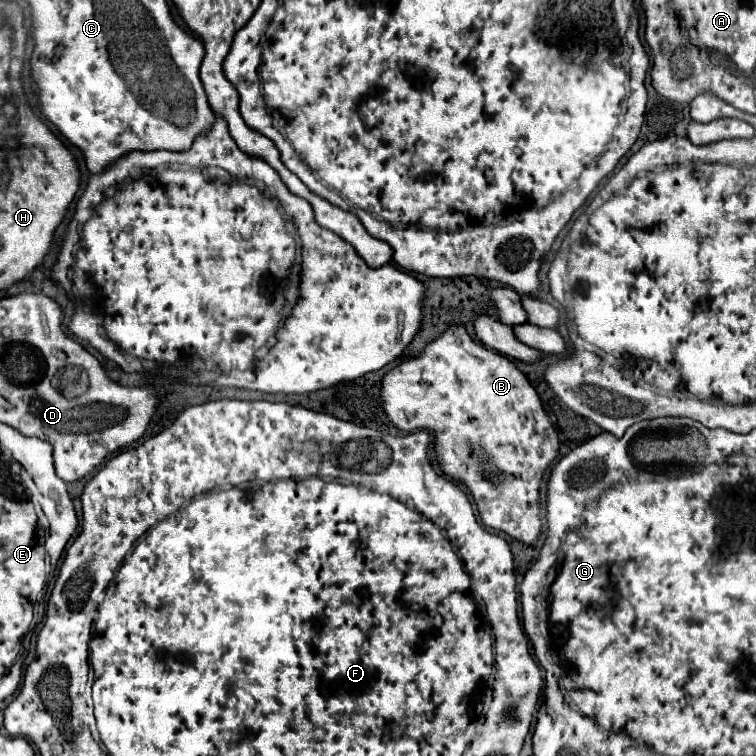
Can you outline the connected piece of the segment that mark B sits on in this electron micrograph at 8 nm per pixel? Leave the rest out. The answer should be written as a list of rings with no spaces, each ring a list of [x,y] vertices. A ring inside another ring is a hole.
[[[450,326],[440,338],[412,360],[392,368],[382,380],[382,400],[388,418],[400,430],[426,430],[434,434],[434,452],[450,478],[466,484],[486,526],[532,544],[542,528],[538,488],[548,464],[558,456],[558,432],[528,378],[502,354],[474,342],[462,326]]]

